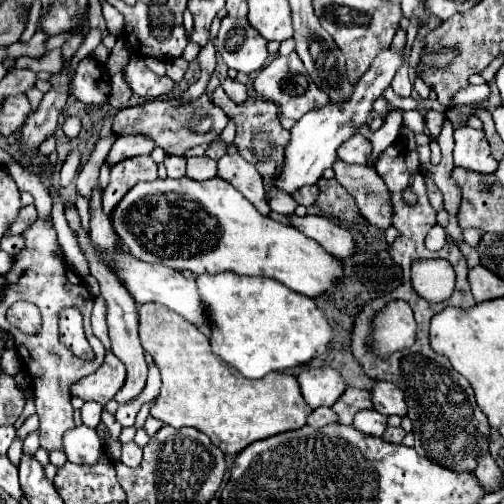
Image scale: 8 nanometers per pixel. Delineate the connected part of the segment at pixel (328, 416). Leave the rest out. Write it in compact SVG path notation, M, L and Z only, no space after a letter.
M316 408L308 418L308 424L312 428L322 428L322 426L328 426L334 422L338 422L338 416L334 414L332 408Z

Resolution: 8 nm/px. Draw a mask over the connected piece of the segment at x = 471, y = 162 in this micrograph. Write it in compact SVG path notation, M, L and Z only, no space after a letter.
M470 126L454 130L454 166L462 166L478 174L496 172L498 162L490 154L484 130L474 130Z

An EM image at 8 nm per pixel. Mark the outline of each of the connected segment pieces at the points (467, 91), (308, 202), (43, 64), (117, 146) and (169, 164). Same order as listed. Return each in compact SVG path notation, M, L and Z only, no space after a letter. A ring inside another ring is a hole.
M482 84L482 86L468 86L464 90L460 90L456 94L458 102L454 102L454 106L470 106L474 102L484 102L488 98L490 90L488 90L488 84Z
M304 186L300 192L294 194L294 200L302 206L312 206L318 198L318 186Z
M61 49L49 51L43 58L36 60L28 57L20 57L16 59L15 68L28 68L35 73L46 71L50 73L58 73L63 66L63 58Z
M120 136L116 138L116 142L112 144L106 162L110 166L126 160L126 158L134 158L134 156L142 156L142 154L150 154L154 148L154 142L146 136Z
M166 156L164 165L170 178L181 178L186 176L186 158L183 156Z

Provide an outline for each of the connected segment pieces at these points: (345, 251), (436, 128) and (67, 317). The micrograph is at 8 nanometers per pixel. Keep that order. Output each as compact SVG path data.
M308 214L304 218L292 216L292 226L298 228L304 236L316 240L322 248L326 248L336 258L344 260L356 254L356 242L352 234L344 226L336 224L326 216L318 216L318 214Z
M430 110L430 112L426 112L426 120L428 120L428 130L430 130L432 138L436 138L442 130L442 124L444 124L444 112Z
M68 308L60 316L60 330L62 330L62 342L78 356L84 360L92 360L94 352L84 336L82 328L82 314L74 308Z

